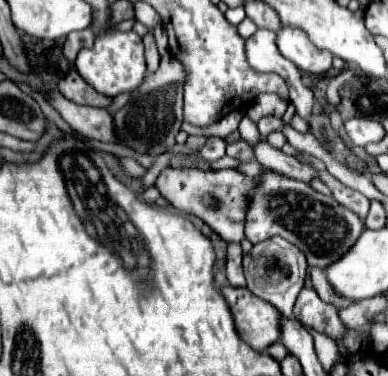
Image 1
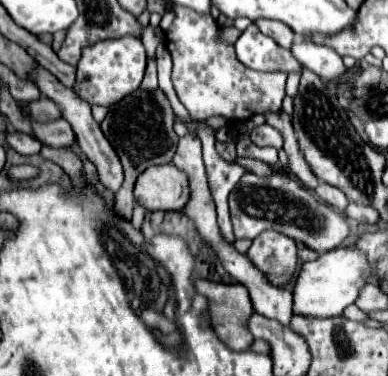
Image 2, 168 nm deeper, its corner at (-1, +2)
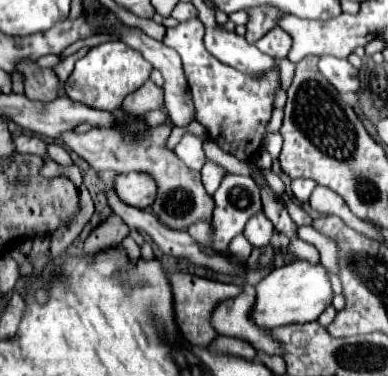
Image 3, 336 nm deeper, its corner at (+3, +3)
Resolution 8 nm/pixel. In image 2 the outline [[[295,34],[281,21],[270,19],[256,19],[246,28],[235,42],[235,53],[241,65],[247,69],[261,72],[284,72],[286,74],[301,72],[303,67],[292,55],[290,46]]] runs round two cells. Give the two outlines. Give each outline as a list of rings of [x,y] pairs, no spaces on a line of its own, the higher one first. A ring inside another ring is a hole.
[[[263,18],[256,19],[253,22],[263,35],[272,38],[280,47],[290,50],[295,34],[292,32],[292,29],[288,28],[288,25],[281,21]]]
[[[254,22],[236,40],[235,53],[241,65],[254,71],[289,74],[303,70],[291,51],[263,35]]]

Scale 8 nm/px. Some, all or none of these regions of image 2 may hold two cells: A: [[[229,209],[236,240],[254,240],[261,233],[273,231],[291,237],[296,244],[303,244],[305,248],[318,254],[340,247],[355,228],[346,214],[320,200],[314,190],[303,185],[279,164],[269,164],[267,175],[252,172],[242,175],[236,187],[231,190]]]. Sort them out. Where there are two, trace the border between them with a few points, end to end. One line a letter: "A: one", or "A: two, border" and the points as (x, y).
A: one

